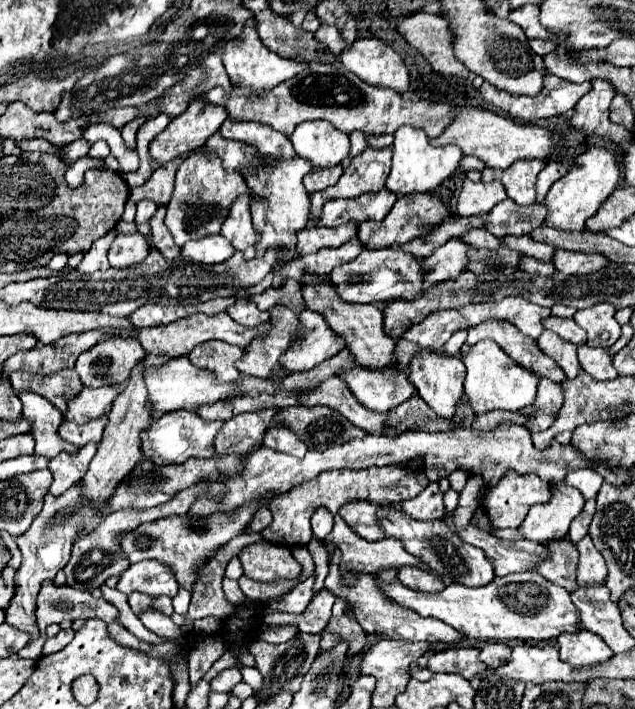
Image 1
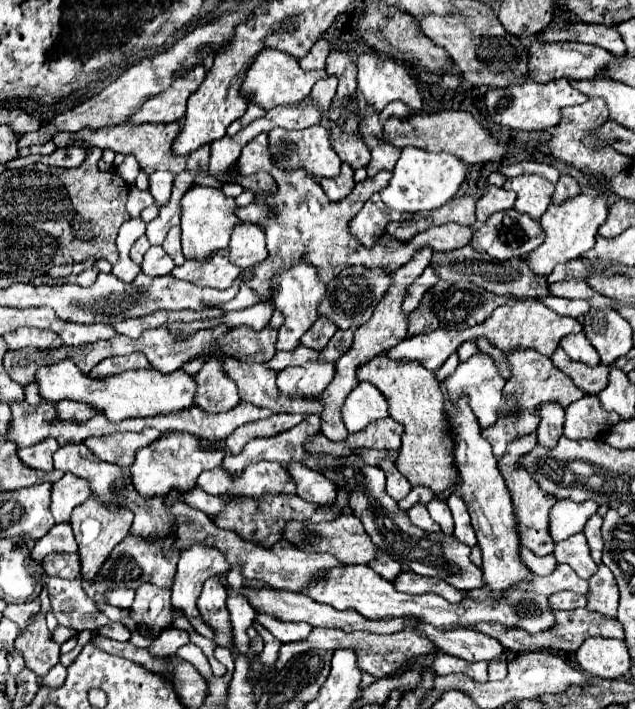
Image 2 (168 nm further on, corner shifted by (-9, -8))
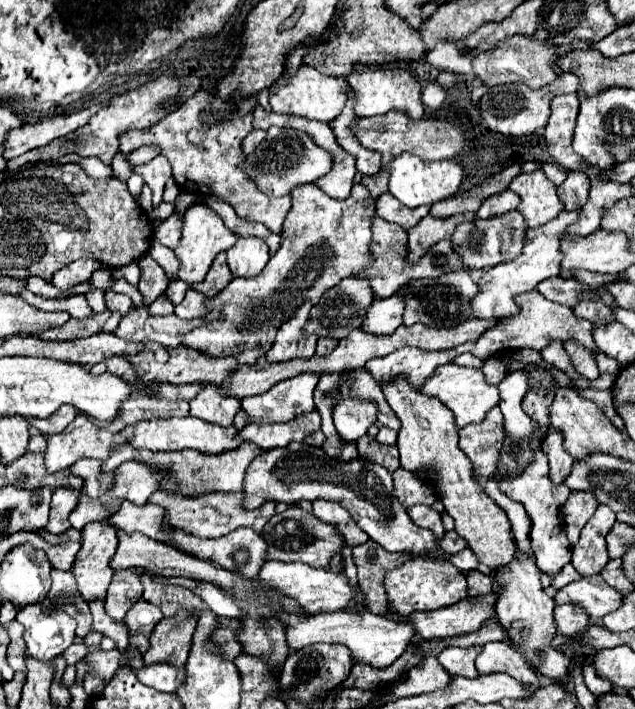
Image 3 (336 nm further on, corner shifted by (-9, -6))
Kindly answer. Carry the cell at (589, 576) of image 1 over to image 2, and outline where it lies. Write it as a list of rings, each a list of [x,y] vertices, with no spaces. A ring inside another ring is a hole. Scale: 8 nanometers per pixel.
[[[597,563],[597,573],[589,579],[589,597],[587,597],[587,607],[591,611],[603,613],[607,617],[617,615],[619,607],[619,591],[613,573],[609,571],[607,565]]]

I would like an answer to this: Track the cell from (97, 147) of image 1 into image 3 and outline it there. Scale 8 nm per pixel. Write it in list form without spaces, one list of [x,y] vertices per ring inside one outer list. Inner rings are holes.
[[[139,147],[139,149],[135,149],[133,153],[128,154],[126,159],[129,163],[133,163],[133,165],[145,165],[145,163],[149,163],[149,159],[153,159],[155,155],[157,155],[157,149],[155,149],[155,147]]]

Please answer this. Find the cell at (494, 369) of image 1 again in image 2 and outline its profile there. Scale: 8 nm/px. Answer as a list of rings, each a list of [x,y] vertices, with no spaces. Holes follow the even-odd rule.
[[[477,353],[473,357],[469,357],[465,363],[459,363],[457,371],[445,379],[445,387],[449,391],[449,397],[451,401],[455,401],[461,393],[467,393],[469,395],[469,405],[475,413],[475,417],[479,419],[479,425],[485,429],[489,425],[493,425],[501,411],[509,411],[509,399],[505,397],[503,393],[503,387],[505,387],[505,379],[501,377],[499,369],[495,367],[495,361],[491,355],[485,355],[485,353]]]

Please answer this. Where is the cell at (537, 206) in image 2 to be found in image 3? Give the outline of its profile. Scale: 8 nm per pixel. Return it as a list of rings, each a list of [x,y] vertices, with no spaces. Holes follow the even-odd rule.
[[[541,169],[535,173],[521,173],[511,181],[509,189],[521,197],[517,211],[521,211],[525,217],[527,227],[539,227],[563,211],[563,203],[555,193],[555,185]]]

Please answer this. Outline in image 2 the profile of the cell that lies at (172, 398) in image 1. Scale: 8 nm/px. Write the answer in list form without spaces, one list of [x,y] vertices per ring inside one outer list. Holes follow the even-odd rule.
[[[63,359],[51,367],[41,367],[37,371],[37,383],[39,383],[39,393],[43,399],[51,403],[57,403],[61,399],[83,401],[99,409],[103,415],[107,415],[109,421],[179,413],[181,409],[193,407],[193,395],[197,393],[195,377],[189,377],[183,369],[169,375],[157,373],[157,369],[123,371],[119,375],[111,375],[99,381],[81,373],[71,359]]]

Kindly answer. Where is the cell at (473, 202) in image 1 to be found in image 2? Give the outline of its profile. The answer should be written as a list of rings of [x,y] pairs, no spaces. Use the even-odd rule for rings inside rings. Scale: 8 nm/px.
[[[489,185],[487,191],[483,193],[483,197],[477,201],[477,221],[483,223],[493,213],[497,213],[501,209],[511,209],[513,203],[515,203],[515,193],[513,191],[505,191],[503,187]]]

